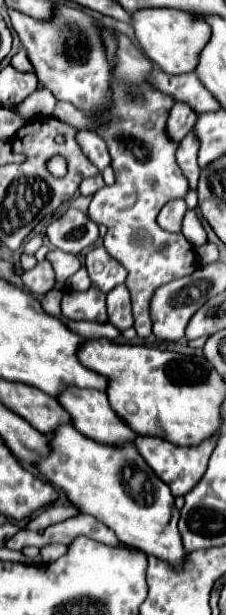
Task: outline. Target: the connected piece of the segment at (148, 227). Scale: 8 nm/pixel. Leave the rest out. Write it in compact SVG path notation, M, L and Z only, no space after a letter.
M117 34L119 40L119 54L117 54L117 66L111 72L111 90L113 90L113 106L105 112L107 116L101 118L101 128L99 128L99 136L107 142L111 158L113 158L113 170L115 170L115 184L109 188L99 190L91 204L89 204L89 218L97 224L107 226L107 236L105 240L105 248L107 252L119 260L123 264L123 268L129 270L129 276L125 280L125 286L131 292L131 302L133 302L133 316L135 316L135 330L139 338L147 338L151 336L151 318L149 318L149 302L153 292L175 280L175 278L183 278L187 274L193 274L199 268L197 256L195 256L195 248L191 246L191 242L187 242L187 238L177 232L167 232L157 224L157 214L159 210L173 198L185 198L187 190L189 190L189 182L185 178L185 174L179 170L179 164L175 160L175 150L177 144L171 142L165 134L163 134L163 126L167 122L167 114L173 106L171 98L167 98L165 94L159 94L157 90L153 90L151 86L147 86L147 74L151 72L151 62L139 52L139 48L125 36L125 34Z

